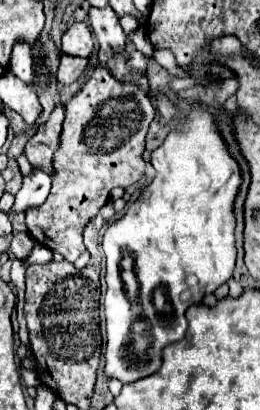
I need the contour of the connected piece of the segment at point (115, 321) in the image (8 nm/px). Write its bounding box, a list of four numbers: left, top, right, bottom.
[102,108,240,384]

